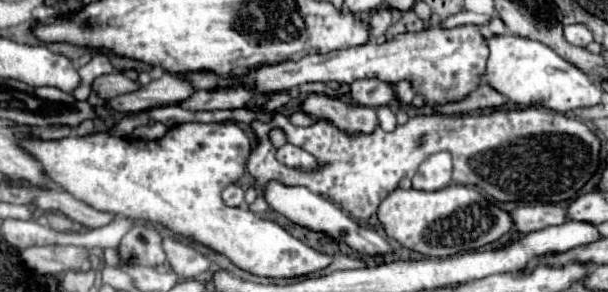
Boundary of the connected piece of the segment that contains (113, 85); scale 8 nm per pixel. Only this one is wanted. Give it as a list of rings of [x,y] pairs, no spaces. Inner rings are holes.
[[[111,72],[111,74],[103,74],[99,78],[93,80],[91,84],[91,90],[93,94],[97,94],[99,98],[115,98],[115,96],[121,96],[121,94],[127,94],[127,92],[133,92],[137,90],[139,84],[131,82],[127,76],[123,76],[121,72]]]

